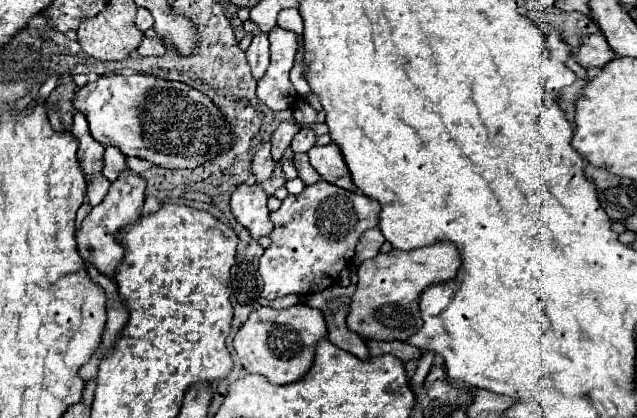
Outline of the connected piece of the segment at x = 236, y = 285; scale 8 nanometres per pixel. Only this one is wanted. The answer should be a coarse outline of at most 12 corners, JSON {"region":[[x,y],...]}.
{"region":[[240,231],[230,301],[244,323],[260,299],[264,249]]}

